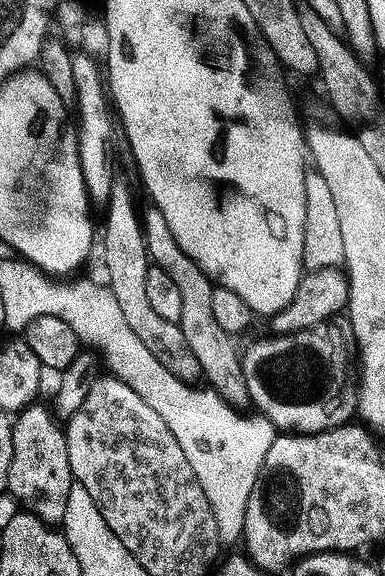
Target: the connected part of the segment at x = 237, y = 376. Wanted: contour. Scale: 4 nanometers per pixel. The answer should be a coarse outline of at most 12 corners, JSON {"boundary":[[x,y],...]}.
{"boundary":[[162,211],[143,214],[151,262],[179,288],[179,327],[205,382],[228,405],[251,401],[240,351],[219,326],[216,287]]}

